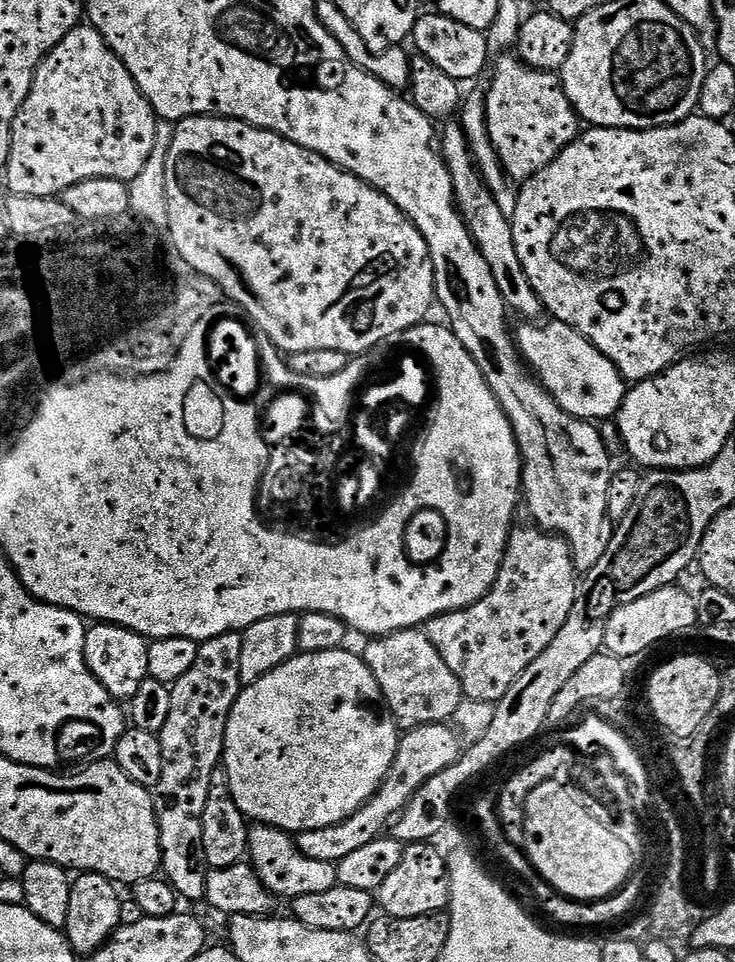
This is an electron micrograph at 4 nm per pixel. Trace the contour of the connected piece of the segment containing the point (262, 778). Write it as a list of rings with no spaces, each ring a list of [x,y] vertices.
[[[344,648],[338,650],[326,650],[322,654],[310,654],[300,652],[291,656],[286,663],[278,666],[270,674],[258,678],[258,682],[243,685],[240,689],[240,697],[234,702],[232,713],[226,726],[226,738],[224,739],[224,754],[222,757],[222,771],[228,776],[230,794],[234,794],[234,802],[238,802],[238,810],[248,817],[249,821],[256,824],[265,824],[267,828],[277,828],[289,834],[299,834],[306,830],[322,830],[335,824],[340,824],[346,818],[350,818],[357,810],[366,804],[382,786],[382,782],[390,774],[394,766],[394,758],[398,754],[401,729],[391,715],[379,716],[372,707],[384,704],[384,695],[374,678],[374,674],[368,669],[368,664],[359,655],[348,652]]]

